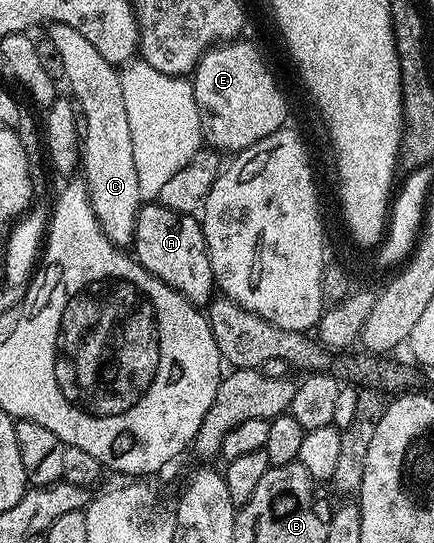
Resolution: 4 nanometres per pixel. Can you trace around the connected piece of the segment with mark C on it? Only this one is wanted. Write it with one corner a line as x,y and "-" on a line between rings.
51,24
50,38
62,56
64,79
82,116
82,182
88,187
94,217
98,217
102,233
106,233
113,245
131,248
142,200
138,173
134,169
134,145
130,142
130,121
126,118
120,71
106,61
82,33
70,29
70,25

